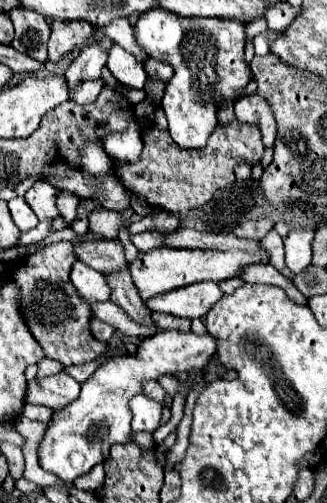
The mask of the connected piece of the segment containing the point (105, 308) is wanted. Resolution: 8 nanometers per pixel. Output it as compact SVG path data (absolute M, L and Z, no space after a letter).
M94 301L92 305L92 315L102 319L102 321L108 321L110 325L114 325L114 329L126 333L126 335L132 335L132 337L148 337L148 335L154 335L152 329L144 329L136 323L132 323L130 317L126 317L124 311L120 311L120 307L114 303L114 301Z

